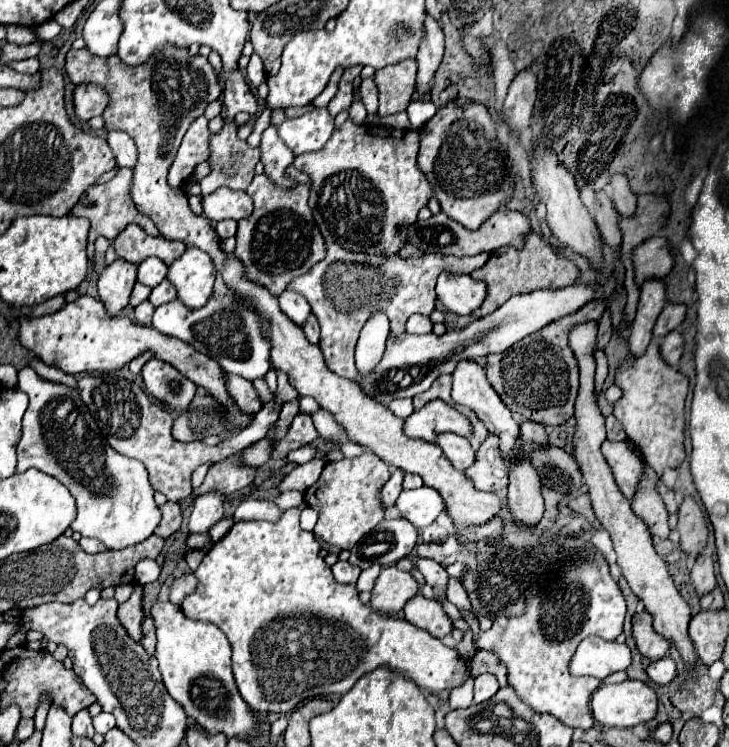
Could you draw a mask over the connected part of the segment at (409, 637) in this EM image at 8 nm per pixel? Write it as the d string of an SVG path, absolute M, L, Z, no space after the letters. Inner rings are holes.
M290 508L284 512L282 516L282 522L280 524L280 518L276 522L236 522L230 532L220 540L216 542L204 556L202 564L194 570L194 576L198 580L198 586L192 594L188 594L180 608L184 612L186 618L192 618L192 620L202 620L202 622L212 622L216 624L230 640L230 646L232 646L232 672L234 672L234 678L236 678L236 684L238 684L238 690L242 694L242 698L248 702L248 706L254 710L254 712L278 712L278 714L288 714L292 712L298 702L306 700L306 698L314 698L314 696L328 696L328 694L346 694L352 684L362 676L362 674L368 674L372 670L376 670L378 666L386 666L388 670L392 672L398 672L406 678L410 678L412 682L416 682L420 686L420 690L424 692L440 692L440 690L452 690L460 684L466 682L466 678L470 676L470 660L462 658L454 648L448 648L444 646L438 638L430 636L426 630L420 630L416 626L412 626L410 622L406 622L404 618L396 618L396 616L388 616L388 614L380 614L380 612L372 612L372 608L368 608L366 604L362 604L358 600L358 590L356 590L356 584L338 584L332 576L332 570L330 566L318 556L320 552L320 544L314 540L314 534L312 532L306 532L300 528L298 524L298 518L300 518L300 510L298 508ZM254 660L260 660L260 672L258 672L258 666L254 664Z

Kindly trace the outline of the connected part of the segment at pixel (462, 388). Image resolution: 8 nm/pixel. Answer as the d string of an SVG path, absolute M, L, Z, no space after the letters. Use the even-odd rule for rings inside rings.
M462 360L458 364L458 368L452 374L452 400L468 406L476 412L476 416L484 422L484 426L488 428L490 434L496 434L500 438L500 448L502 452L506 452L506 456L510 452L514 452L514 448L518 448L518 438L520 438L520 422L514 418L514 414L502 404L500 396L494 392L494 388L490 386L490 382L486 380L486 372L484 368L480 368L476 362L470 360Z

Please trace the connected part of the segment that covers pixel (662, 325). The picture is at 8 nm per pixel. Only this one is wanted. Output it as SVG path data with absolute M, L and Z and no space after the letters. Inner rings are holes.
M666 304L664 310L660 312L654 328L652 328L654 340L658 340L658 338L666 336L668 332L676 330L682 324L684 316L686 316L686 306L684 304Z

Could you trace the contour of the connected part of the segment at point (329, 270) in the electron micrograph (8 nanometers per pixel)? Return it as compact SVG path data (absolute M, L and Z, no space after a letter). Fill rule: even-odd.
M328 244L328 246L326 246L326 258L324 258L324 260L320 260L318 264L314 264L314 266L312 266L312 268L310 268L306 274L302 274L302 276L294 278L294 280L288 284L288 290L294 290L294 292L302 294L302 296L308 300L308 304L312 306L312 314L318 318L318 324L320 324L320 346L328 346L328 352L330 352L330 348L332 348L332 350L336 350L336 352L332 352L332 354L340 354L340 348L344 348L344 354L346 354L346 370L348 370L348 378L350 378L350 380L356 380L356 378L358 378L358 370L356 370L356 364L354 364L354 348L356 348L356 342L358 342L358 334L360 334L360 330L362 330L364 322L370 318L370 314L374 314L374 312L378 312L378 310L386 312L386 316L390 318L390 330L392 330L394 334L404 334L404 324L406 324L406 320L410 318L410 314L414 314L414 312L420 312L420 314L430 314L430 312L434 310L434 298L436 298L436 296L434 296L434 286L436 286L436 278L440 276L440 272L452 272L452 274L470 274L472 270L480 268L482 264L486 264L488 256L490 256L490 254L476 254L476 256L472 256L472 258L456 258L456 256L444 256L444 254L424 254L424 256L420 256L420 258L400 258L400 256L368 256L368 254L348 252L348 250L344 250L342 246L338 246L338 244Z

